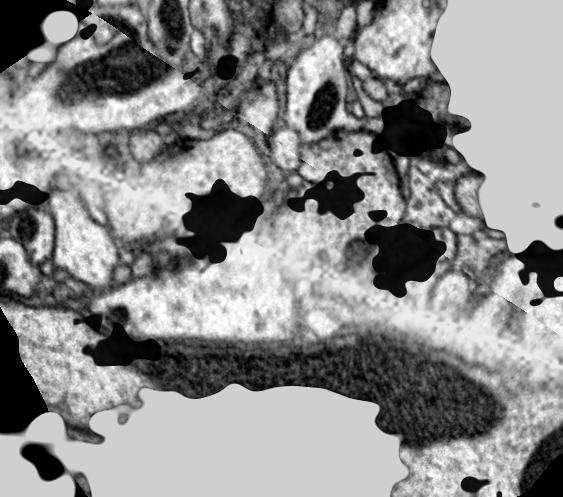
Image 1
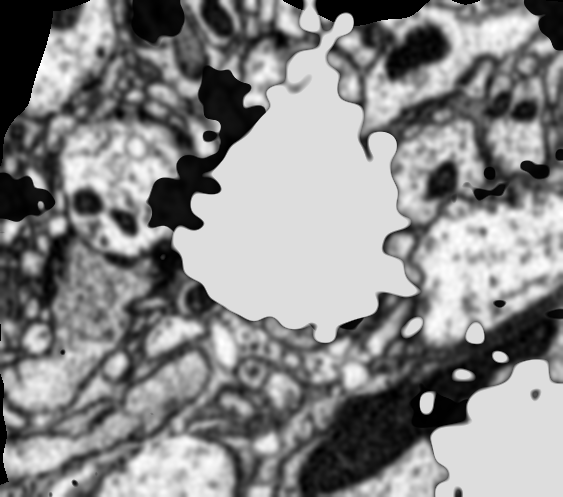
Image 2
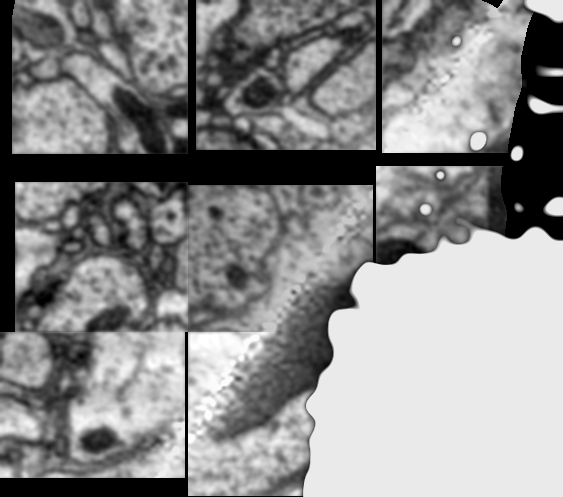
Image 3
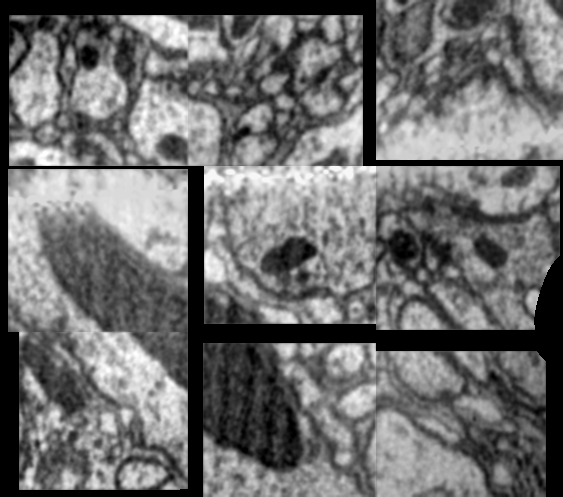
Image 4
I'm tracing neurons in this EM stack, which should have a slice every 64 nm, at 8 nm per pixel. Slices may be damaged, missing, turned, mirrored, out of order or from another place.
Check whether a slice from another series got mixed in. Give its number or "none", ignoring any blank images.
none

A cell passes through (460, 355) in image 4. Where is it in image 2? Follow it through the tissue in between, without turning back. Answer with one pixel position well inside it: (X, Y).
(171, 331)

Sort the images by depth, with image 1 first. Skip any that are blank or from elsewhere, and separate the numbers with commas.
1, 4, 3, 2

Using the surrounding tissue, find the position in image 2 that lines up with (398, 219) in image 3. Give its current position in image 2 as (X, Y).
(273, 470)

